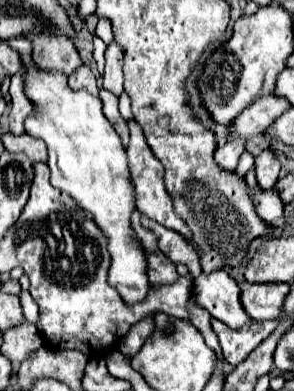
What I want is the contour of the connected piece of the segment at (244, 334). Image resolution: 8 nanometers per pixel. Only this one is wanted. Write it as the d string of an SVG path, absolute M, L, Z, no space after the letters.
M212 319L212 329L220 339L222 355L234 367L242 363L276 327L278 321L254 321L242 329L230 329L222 321Z

